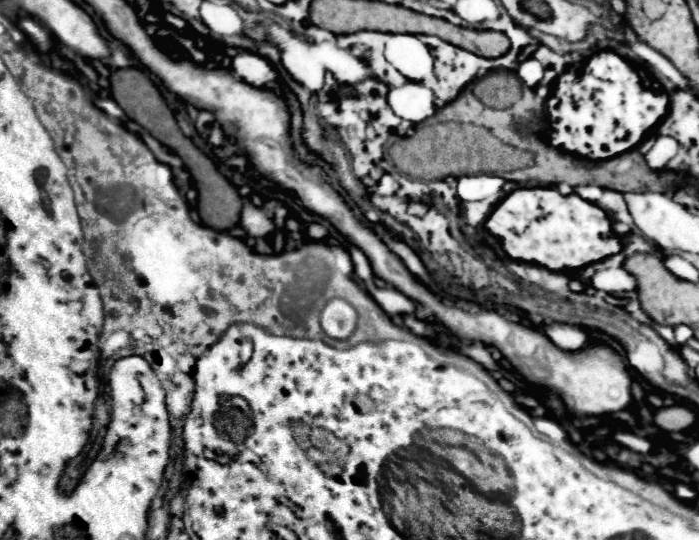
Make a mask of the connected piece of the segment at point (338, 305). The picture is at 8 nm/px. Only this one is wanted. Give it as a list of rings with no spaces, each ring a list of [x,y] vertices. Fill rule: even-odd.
[[[331,299],[321,311],[321,327],[331,339],[347,339],[355,331],[357,311],[343,299]]]

